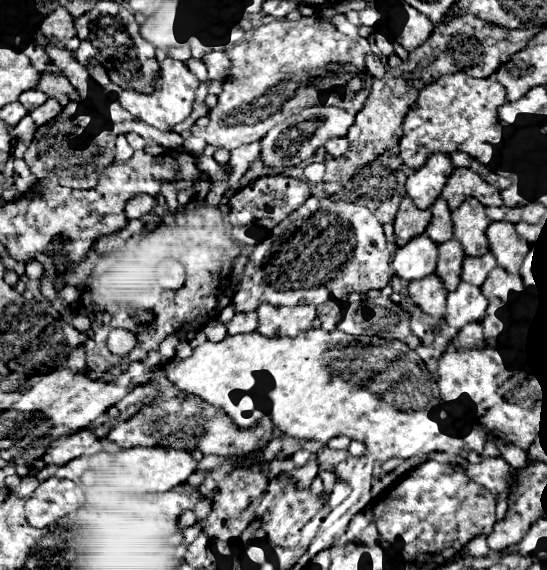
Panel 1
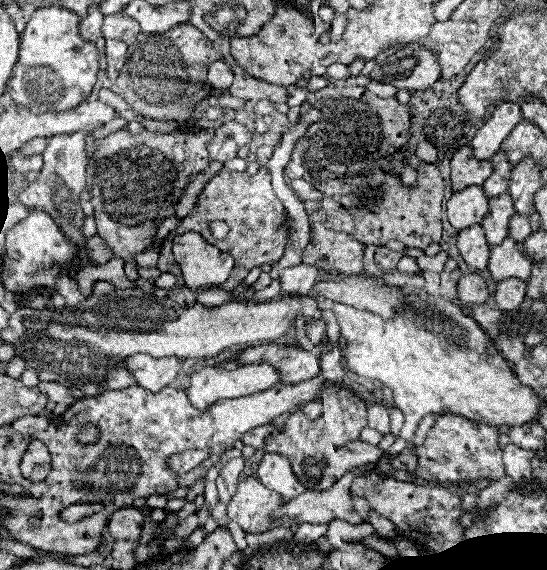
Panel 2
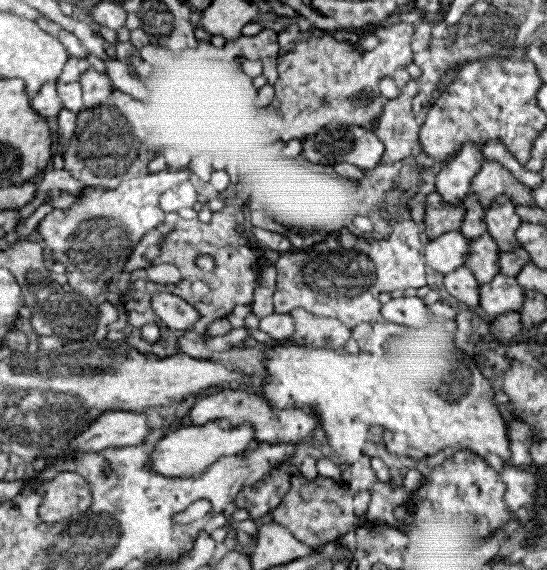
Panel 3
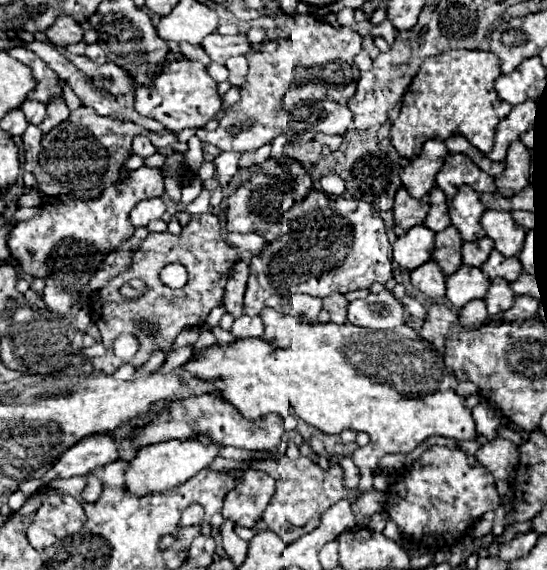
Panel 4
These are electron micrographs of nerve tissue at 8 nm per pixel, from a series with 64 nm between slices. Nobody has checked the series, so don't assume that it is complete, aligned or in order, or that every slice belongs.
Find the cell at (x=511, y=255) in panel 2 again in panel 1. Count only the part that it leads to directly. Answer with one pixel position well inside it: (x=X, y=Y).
(x=466, y=304)

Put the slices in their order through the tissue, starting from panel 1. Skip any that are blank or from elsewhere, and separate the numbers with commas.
1, 4, 3, 2

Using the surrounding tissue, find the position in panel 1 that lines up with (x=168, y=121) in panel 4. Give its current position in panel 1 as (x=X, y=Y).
(x=155, y=117)

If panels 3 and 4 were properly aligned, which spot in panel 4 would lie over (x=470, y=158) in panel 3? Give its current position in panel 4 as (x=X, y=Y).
(x=433, y=150)

